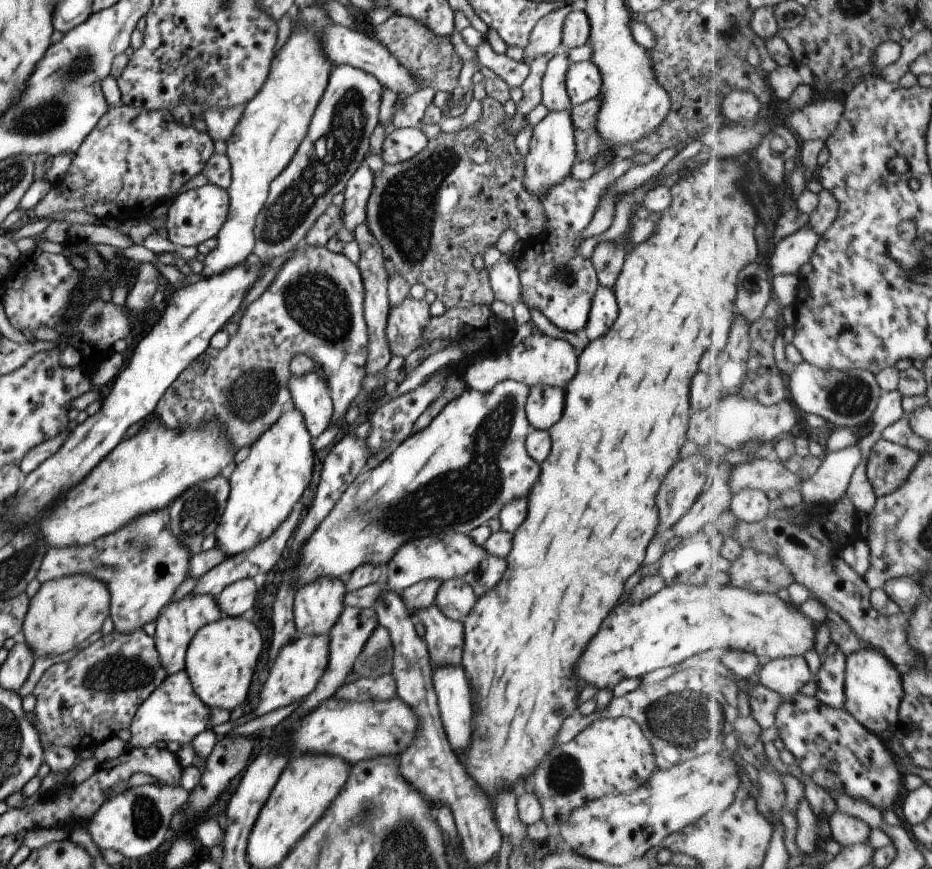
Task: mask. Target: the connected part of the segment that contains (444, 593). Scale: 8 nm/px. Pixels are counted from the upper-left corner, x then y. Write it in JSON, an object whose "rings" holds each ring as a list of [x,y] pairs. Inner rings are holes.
{"rings":[[[453,578],[441,583],[434,604],[446,618],[464,622],[476,599],[472,587],[463,578]]]}

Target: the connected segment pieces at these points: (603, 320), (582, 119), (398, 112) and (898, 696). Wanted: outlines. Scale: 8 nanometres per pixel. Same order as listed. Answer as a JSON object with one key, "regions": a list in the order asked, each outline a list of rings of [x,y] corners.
{"regions":[[[[599,285],[594,293],[588,322],[585,326],[586,336],[589,340],[602,338],[618,318],[618,304],[613,288]]],[[[598,95],[584,104],[571,108],[577,162],[584,162],[588,156],[596,155],[600,150],[604,150],[596,132],[596,114],[600,110],[600,104],[602,104],[602,96]]],[[[422,88],[411,95],[398,95],[392,124],[396,128],[420,127],[436,92],[434,88]]],[[[865,645],[864,650],[852,654],[847,664],[846,690],[846,708],[864,726],[883,737],[895,730],[901,721],[901,708],[906,696],[905,678],[885,651]]]]}

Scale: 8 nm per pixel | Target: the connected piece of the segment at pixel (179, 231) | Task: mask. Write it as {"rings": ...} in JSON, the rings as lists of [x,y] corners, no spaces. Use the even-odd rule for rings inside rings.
{"rings":[[[210,183],[196,190],[191,189],[180,193],[171,202],[165,224],[170,242],[182,246],[199,246],[210,238],[216,238],[224,222],[228,220],[230,210],[229,194],[226,189],[216,187]]]}

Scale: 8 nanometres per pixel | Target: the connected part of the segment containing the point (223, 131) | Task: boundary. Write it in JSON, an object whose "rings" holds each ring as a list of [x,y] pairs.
{"rings":[[[236,106],[236,108],[210,108],[204,112],[204,120],[207,126],[208,136],[212,142],[225,141],[230,138],[231,133],[244,112],[244,106]]]}

